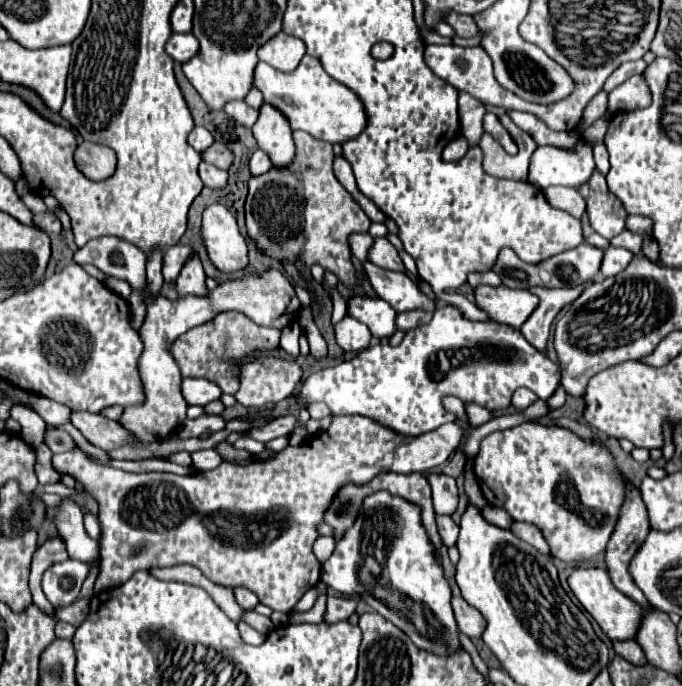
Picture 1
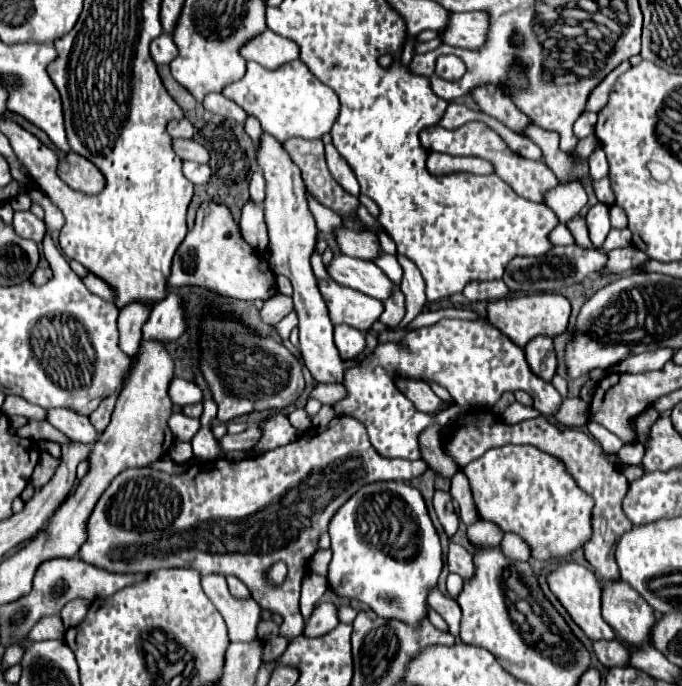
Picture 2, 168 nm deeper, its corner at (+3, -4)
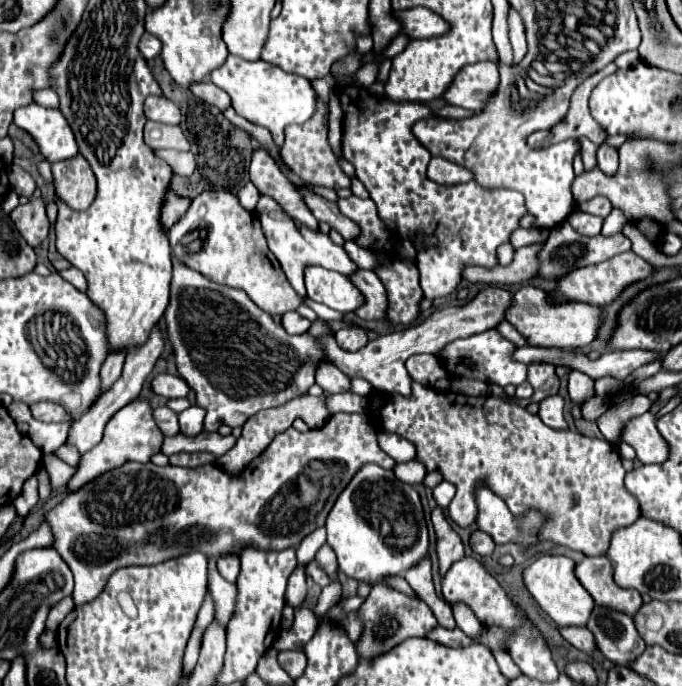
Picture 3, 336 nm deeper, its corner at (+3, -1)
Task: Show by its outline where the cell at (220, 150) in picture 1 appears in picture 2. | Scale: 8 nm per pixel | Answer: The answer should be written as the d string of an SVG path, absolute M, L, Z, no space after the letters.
M174 138L174 140L172 140L172 148L174 148L174 152L176 152L182 160L194 160L194 162L200 162L200 164L208 164L208 160L210 160L208 150L206 150L202 144L198 144L196 140Z

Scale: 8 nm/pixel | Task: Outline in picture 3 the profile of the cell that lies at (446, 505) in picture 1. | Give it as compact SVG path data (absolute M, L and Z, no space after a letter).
M436 507L432 511L432 523L436 529L436 537L438 537L438 549L436 551L438 551L438 559L440 559L440 573L444 575L456 559L464 557L464 547L462 547L460 535L448 523L442 507Z

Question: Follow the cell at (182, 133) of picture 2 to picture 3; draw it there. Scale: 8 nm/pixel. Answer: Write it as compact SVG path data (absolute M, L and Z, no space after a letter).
M150 95L144 103L144 115L152 121L164 123L164 125L180 125L182 113L180 109L166 97L156 97Z

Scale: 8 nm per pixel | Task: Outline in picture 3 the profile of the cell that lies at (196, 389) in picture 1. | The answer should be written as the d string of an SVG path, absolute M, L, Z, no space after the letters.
M156 375L152 381L152 391L166 397L166 399L180 399L180 397L188 397L190 387L182 377Z

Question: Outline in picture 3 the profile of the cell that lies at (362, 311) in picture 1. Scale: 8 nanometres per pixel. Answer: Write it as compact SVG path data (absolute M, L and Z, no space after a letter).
M306 267L304 271L306 291L312 301L324 303L330 309L340 313L354 313L364 305L364 295L350 283L348 277L322 269L322 267Z

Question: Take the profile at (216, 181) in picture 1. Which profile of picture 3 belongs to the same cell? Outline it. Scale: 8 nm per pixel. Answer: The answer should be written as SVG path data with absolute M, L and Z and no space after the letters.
M158 149L156 151L178 175L184 175L184 177L190 177L194 171L196 171L196 157L188 151L188 153L182 153L182 151L172 151L172 149Z

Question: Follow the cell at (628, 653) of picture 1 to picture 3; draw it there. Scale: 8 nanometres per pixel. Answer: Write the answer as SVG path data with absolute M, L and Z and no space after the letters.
M564 627L564 629L560 629L560 633L562 633L562 637L564 637L572 647L576 647L576 649L588 653L588 655L592 655L592 653L598 649L592 631L586 629L586 627L572 627L572 629L570 629L570 627Z

